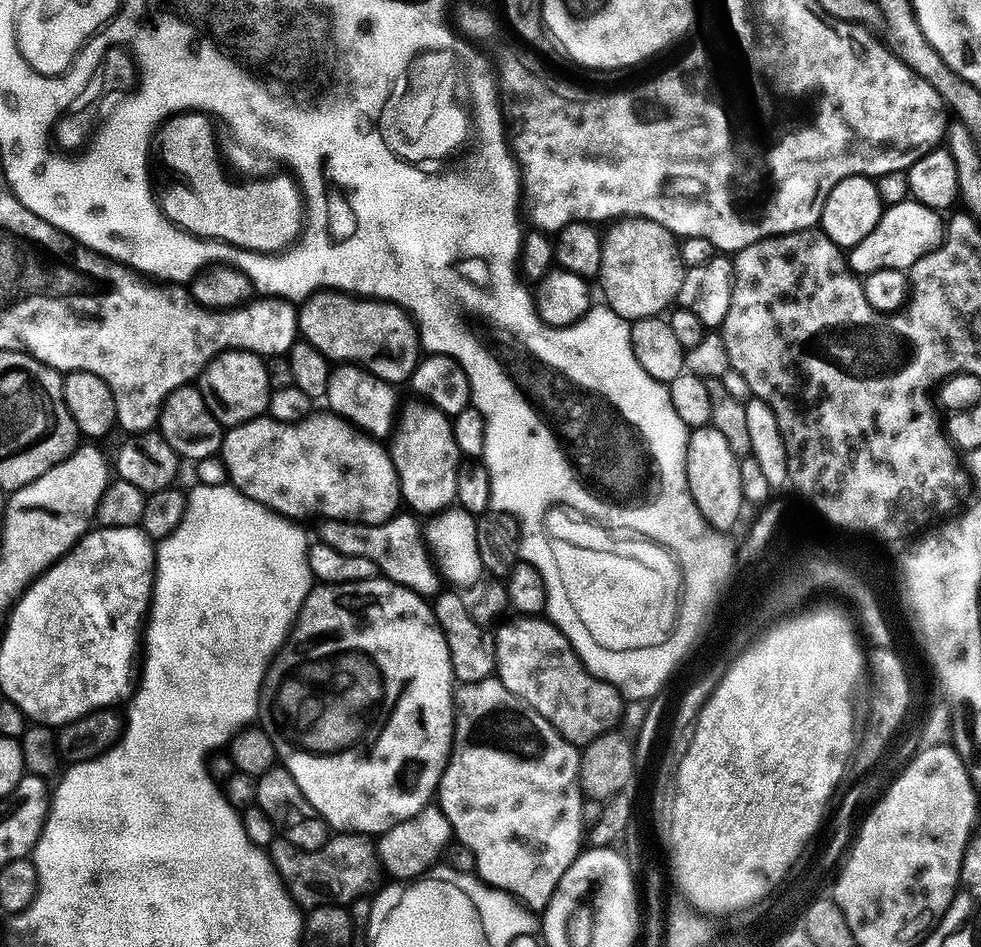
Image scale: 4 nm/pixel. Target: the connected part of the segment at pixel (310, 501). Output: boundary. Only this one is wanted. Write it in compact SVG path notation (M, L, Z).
M327 410L313 411L311 416L307 416L302 422L294 422L287 424L286 422L278 422L273 420L271 416L265 414L251 420L245 424L231 425L225 431L224 440L220 443L219 457L224 464L224 469L228 475L227 483L236 488L242 494L246 494L246 498L250 498L254 502L258 502L262 506L266 506L271 512L276 512L280 516L287 516L293 522L304 522L307 516L320 516L324 520L353 520L359 524L381 524L384 520L397 515L398 509L401 507L400 483L396 478L396 471L392 465L392 458L387 447L382 448L375 439L365 436L362 432L353 428L347 421L341 419L340 416L334 416Z

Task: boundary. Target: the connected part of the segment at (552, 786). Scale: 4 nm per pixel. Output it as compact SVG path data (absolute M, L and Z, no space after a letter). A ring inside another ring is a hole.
M498 678L460 684L455 689L452 753L440 779L438 807L446 814L453 837L474 854L475 875L480 880L508 893L527 909L547 908L562 874L582 851L584 799L577 745L562 738L542 714L510 694Z

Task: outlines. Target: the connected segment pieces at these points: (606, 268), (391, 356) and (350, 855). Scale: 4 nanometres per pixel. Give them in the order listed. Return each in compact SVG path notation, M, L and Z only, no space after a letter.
M620 218L609 223L607 228L600 241L602 246L602 266L598 277L600 288L604 291L603 303L615 310L622 319L629 322L641 320L647 316L660 316L663 313L663 308L671 300L673 303L679 297L682 278L686 271L679 260L672 233L667 232L658 222L639 218Z
M335 290L313 292L298 308L298 332L304 341L318 350L330 362L354 364L365 368L370 374L399 385L399 380L407 381L418 363L418 342L409 315L396 304L375 298L361 298Z
M364 834L333 835L317 852L303 852L290 841L277 838L270 845L270 855L272 865L288 887L293 902L304 910L318 908L322 904L347 905L369 891L368 883L378 872L376 849L373 841Z

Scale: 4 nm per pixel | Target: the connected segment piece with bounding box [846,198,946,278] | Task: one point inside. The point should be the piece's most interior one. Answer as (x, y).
(907, 230)

